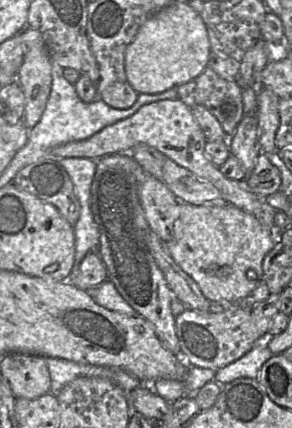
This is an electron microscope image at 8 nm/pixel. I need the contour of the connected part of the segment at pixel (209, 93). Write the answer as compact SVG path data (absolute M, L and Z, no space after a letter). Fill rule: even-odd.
M207 66L198 77L177 86L176 89L177 99L183 101L190 108L195 105L205 106L218 119L227 139L234 134L244 116L243 89L236 80L225 80Z

